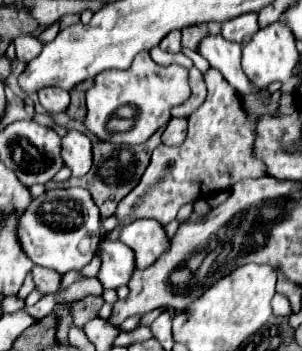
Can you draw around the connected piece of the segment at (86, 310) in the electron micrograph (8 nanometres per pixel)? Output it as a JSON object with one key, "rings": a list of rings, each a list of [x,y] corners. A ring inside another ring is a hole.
{"rings":[[[86,296],[84,300],[74,302],[74,304],[70,306],[70,310],[72,310],[72,316],[74,316],[74,320],[76,320],[76,326],[82,328],[88,320],[96,318],[102,304],[104,304],[102,296]]]}

